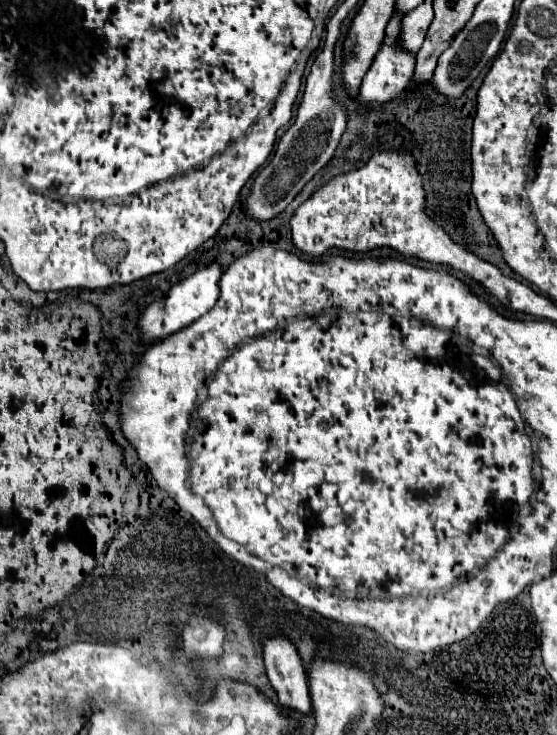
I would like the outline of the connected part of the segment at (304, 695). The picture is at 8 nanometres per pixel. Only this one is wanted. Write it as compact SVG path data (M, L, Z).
M270 635L264 639L264 667L272 689L278 695L278 703L284 709L292 709L300 715L308 715L312 711L310 695L308 695L308 681L304 665L300 663L300 653L296 653L296 645L284 635Z

